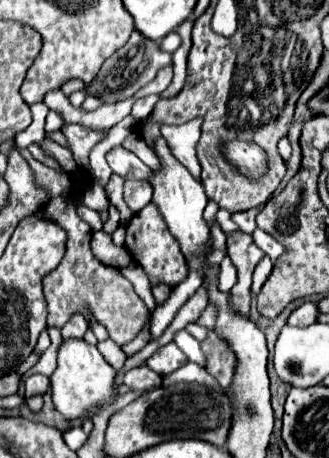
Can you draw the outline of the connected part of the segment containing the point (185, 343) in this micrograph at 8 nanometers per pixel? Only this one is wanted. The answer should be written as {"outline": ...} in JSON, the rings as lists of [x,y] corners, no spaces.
{"outline":[[[181,330],[175,334],[173,342],[187,354],[187,358],[195,364],[199,364],[201,368],[207,368],[207,358],[205,358],[205,352],[201,350],[201,342],[195,340],[187,330]]]}

